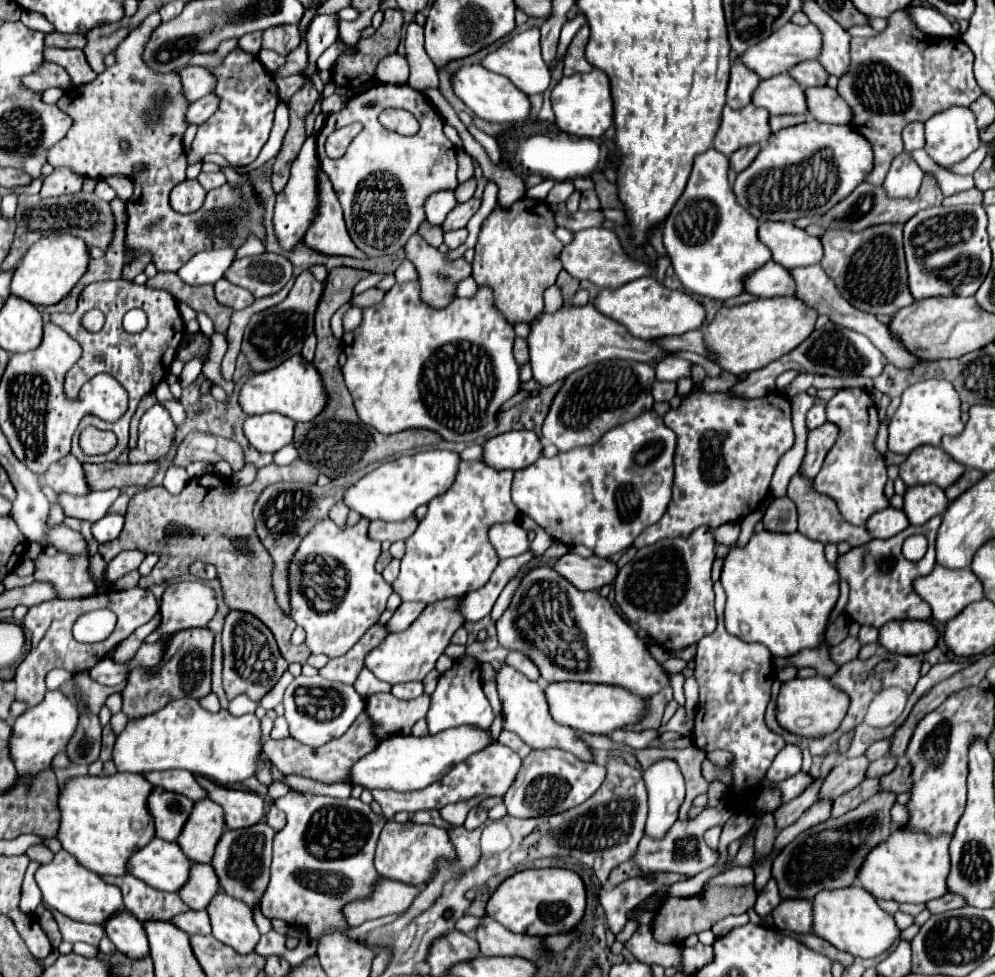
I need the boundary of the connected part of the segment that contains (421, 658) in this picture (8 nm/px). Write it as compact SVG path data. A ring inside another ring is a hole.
M463 596L457 598L447 598L443 602L433 602L429 604L423 614L405 630L397 634L389 634L387 640L383 640L375 650L371 650L365 658L365 666L383 682L387 684L397 684L397 682L411 682L411 680L423 680L427 672L435 668L437 658L443 654L443 650L449 646L451 636L455 634L457 628L463 626L463 616L461 616L461 600Z

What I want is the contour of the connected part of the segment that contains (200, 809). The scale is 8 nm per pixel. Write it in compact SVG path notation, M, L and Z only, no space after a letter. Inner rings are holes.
M203 798L195 802L177 838L177 844L191 862L211 862L215 846L223 832L223 810L219 810L219 806L215 806L215 802L211 802L209 798Z

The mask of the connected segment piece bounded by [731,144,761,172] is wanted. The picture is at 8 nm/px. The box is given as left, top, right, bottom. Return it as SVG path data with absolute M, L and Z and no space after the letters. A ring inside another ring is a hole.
M751 144L751 146L745 146L745 148L739 148L733 156L731 156L731 166L735 168L735 172L739 170L745 170L757 156L757 152L761 150L759 144Z

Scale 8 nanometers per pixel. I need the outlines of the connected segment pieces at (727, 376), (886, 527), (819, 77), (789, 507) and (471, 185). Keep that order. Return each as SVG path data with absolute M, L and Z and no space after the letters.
M722 371L718 377L707 376L700 384L704 392L725 392L737 382L739 382L739 376Z
M893 506L871 514L871 518L867 518L865 522L865 528L871 538L891 538L901 530L905 530L907 526L909 526L909 520L903 514L903 510L897 510Z
M803 60L789 70L789 76L793 76L801 86L823 86L829 74L817 60Z
M775 496L767 506L763 516L763 526L767 532L789 534L797 530L797 508L789 496Z
M475 178L467 180L465 184L459 184L455 190L455 198L457 202L467 202L473 196L473 192L475 192Z

